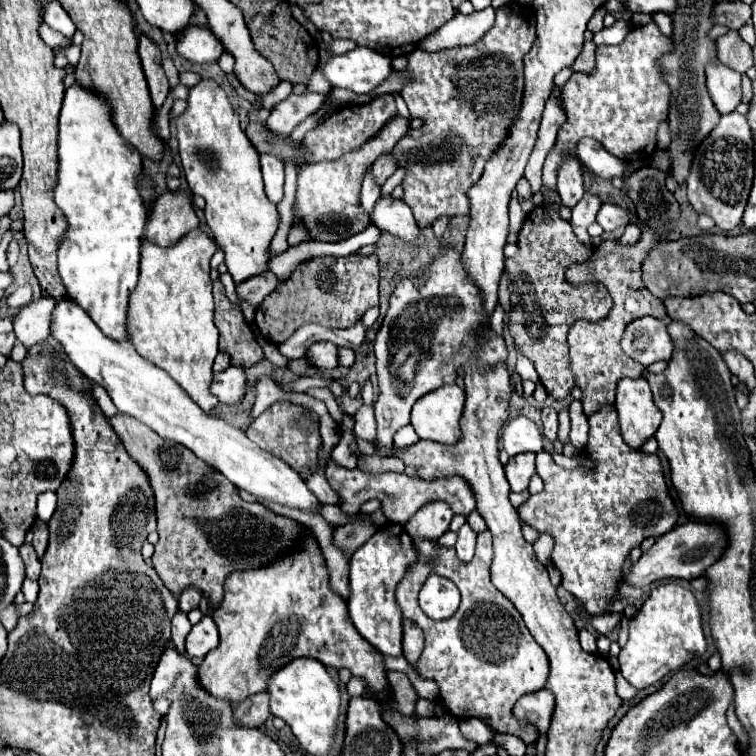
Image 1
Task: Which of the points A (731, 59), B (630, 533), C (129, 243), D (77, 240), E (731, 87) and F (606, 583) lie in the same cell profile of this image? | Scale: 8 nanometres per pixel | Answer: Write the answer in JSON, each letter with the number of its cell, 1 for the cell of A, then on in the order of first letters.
{"A":1,"B":2,"C":3,"D":3,"E":4,"F":2}

